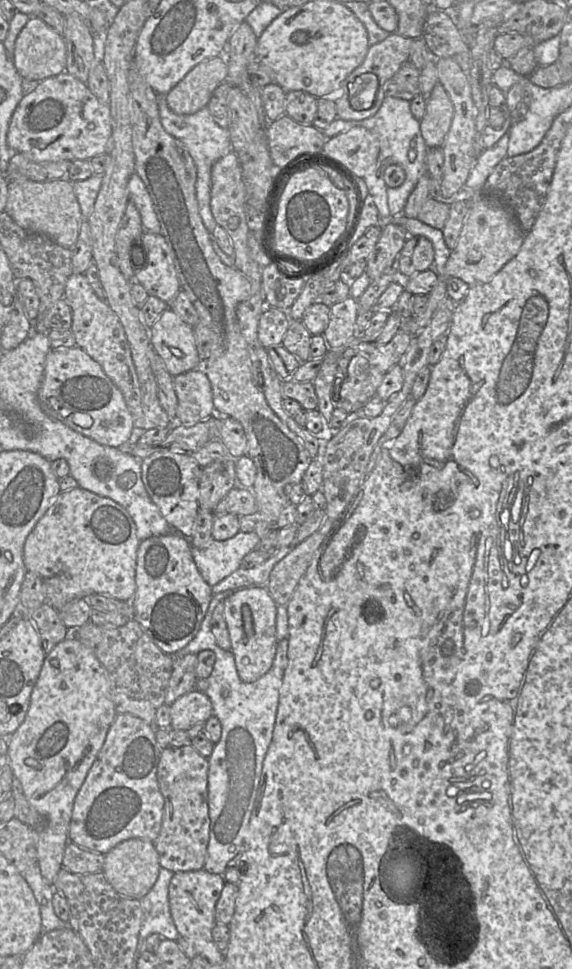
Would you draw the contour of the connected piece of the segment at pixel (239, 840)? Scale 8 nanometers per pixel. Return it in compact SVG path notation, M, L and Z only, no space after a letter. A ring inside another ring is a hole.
M207 611L198 633L181 650L180 655L197 655L203 650L212 650L216 655L212 673L207 678L205 694L211 700L213 716L219 719L222 733L207 758L210 829L204 870L222 875L227 863L243 852L245 831L254 807L263 761L273 738L281 687L288 664L288 649L276 649L271 668L258 680L250 683L242 681L232 651L219 647L212 634L213 611ZM224 689L229 691L225 698L222 696Z

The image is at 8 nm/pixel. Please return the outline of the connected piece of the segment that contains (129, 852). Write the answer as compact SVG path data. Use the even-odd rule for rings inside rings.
M132 838L117 844L105 854L103 873L117 893L126 898L142 899L155 884L160 867L154 842Z

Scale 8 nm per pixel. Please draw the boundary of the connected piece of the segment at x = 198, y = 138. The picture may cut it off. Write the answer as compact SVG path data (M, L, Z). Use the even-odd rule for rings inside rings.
M159 95L158 101L160 121L165 131L180 140L187 148L191 155L196 169L196 198L199 205L199 214L209 233L213 233L217 223L212 215L210 201L211 201L211 170L216 161L225 156L232 150L230 134L228 129L221 128L214 121L208 107L204 107L192 115L177 115L173 113L165 100L165 95Z

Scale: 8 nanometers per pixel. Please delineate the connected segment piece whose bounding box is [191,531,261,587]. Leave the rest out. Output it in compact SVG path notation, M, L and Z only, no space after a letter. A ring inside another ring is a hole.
M238 532L224 541L213 540L206 549L191 548L194 562L209 586L215 586L238 570L243 558L258 548L256 532Z

